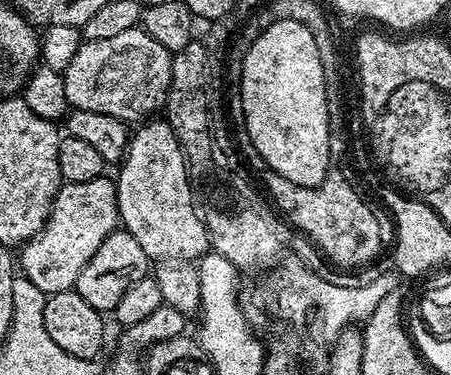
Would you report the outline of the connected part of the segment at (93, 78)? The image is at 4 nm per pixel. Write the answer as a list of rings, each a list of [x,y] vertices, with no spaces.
[[[136,25],[117,33],[114,37],[101,37],[83,41],[68,67],[62,71],[68,104],[76,111],[105,113],[105,117],[117,117],[122,123],[139,125],[164,110],[171,88],[171,61],[173,52],[154,40],[142,26]]]

